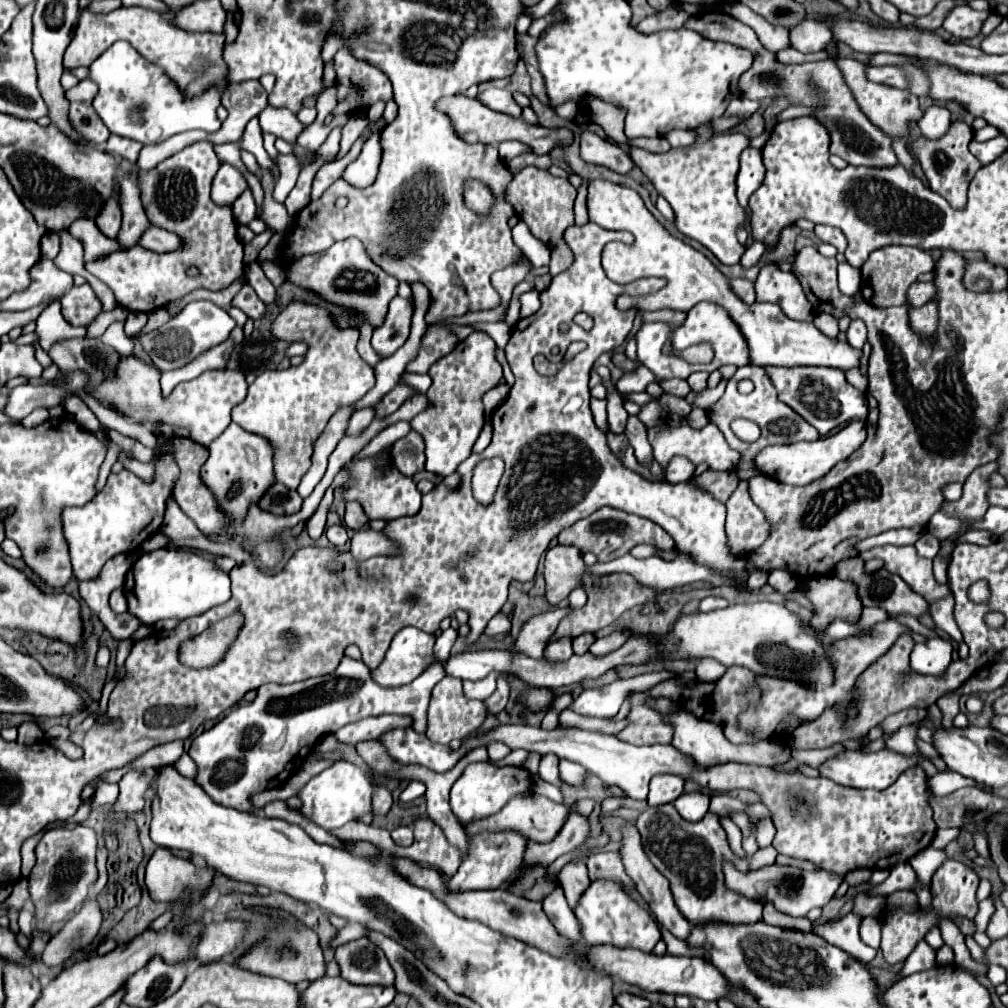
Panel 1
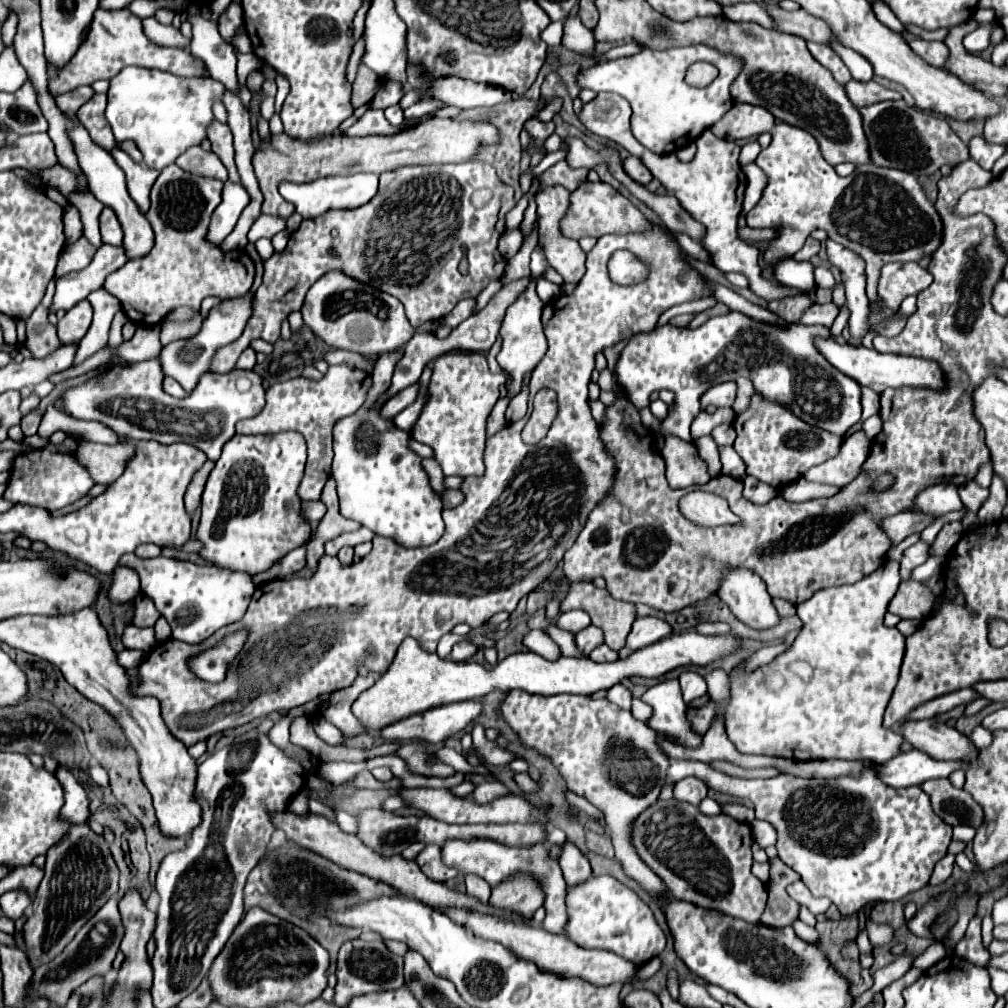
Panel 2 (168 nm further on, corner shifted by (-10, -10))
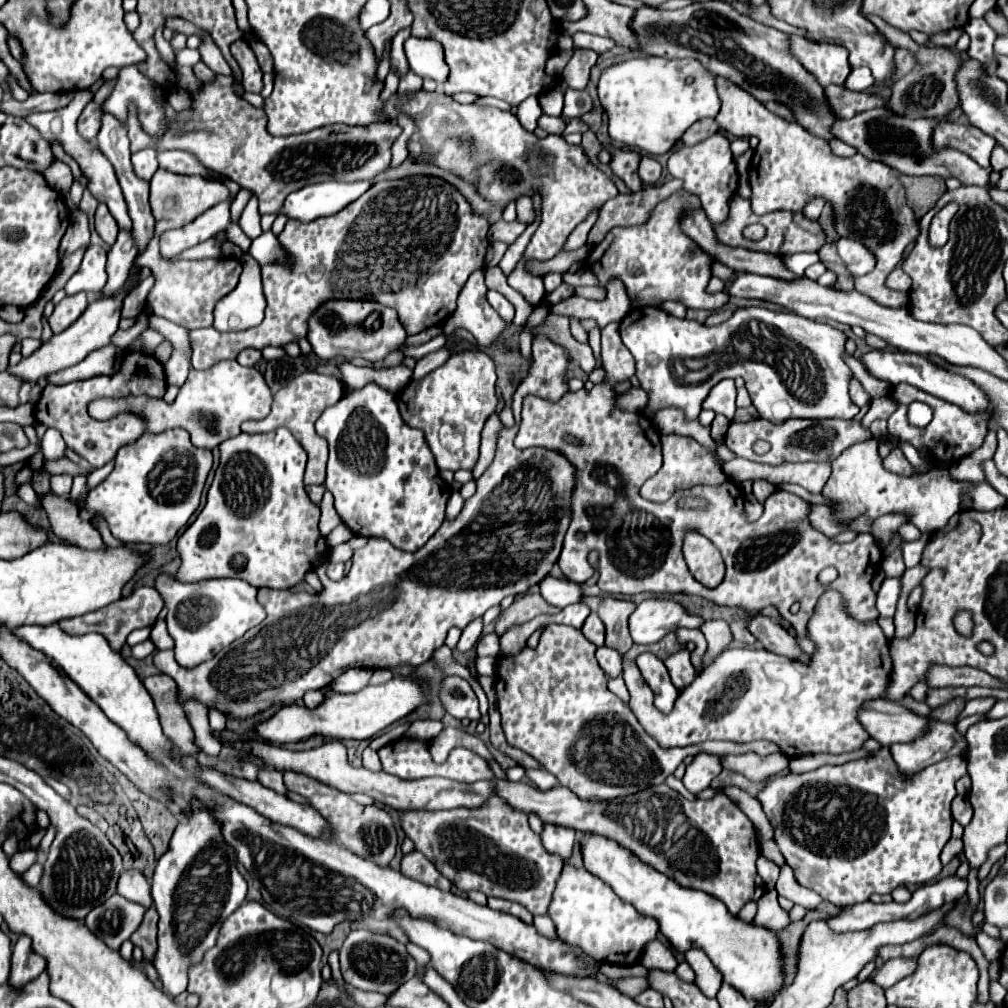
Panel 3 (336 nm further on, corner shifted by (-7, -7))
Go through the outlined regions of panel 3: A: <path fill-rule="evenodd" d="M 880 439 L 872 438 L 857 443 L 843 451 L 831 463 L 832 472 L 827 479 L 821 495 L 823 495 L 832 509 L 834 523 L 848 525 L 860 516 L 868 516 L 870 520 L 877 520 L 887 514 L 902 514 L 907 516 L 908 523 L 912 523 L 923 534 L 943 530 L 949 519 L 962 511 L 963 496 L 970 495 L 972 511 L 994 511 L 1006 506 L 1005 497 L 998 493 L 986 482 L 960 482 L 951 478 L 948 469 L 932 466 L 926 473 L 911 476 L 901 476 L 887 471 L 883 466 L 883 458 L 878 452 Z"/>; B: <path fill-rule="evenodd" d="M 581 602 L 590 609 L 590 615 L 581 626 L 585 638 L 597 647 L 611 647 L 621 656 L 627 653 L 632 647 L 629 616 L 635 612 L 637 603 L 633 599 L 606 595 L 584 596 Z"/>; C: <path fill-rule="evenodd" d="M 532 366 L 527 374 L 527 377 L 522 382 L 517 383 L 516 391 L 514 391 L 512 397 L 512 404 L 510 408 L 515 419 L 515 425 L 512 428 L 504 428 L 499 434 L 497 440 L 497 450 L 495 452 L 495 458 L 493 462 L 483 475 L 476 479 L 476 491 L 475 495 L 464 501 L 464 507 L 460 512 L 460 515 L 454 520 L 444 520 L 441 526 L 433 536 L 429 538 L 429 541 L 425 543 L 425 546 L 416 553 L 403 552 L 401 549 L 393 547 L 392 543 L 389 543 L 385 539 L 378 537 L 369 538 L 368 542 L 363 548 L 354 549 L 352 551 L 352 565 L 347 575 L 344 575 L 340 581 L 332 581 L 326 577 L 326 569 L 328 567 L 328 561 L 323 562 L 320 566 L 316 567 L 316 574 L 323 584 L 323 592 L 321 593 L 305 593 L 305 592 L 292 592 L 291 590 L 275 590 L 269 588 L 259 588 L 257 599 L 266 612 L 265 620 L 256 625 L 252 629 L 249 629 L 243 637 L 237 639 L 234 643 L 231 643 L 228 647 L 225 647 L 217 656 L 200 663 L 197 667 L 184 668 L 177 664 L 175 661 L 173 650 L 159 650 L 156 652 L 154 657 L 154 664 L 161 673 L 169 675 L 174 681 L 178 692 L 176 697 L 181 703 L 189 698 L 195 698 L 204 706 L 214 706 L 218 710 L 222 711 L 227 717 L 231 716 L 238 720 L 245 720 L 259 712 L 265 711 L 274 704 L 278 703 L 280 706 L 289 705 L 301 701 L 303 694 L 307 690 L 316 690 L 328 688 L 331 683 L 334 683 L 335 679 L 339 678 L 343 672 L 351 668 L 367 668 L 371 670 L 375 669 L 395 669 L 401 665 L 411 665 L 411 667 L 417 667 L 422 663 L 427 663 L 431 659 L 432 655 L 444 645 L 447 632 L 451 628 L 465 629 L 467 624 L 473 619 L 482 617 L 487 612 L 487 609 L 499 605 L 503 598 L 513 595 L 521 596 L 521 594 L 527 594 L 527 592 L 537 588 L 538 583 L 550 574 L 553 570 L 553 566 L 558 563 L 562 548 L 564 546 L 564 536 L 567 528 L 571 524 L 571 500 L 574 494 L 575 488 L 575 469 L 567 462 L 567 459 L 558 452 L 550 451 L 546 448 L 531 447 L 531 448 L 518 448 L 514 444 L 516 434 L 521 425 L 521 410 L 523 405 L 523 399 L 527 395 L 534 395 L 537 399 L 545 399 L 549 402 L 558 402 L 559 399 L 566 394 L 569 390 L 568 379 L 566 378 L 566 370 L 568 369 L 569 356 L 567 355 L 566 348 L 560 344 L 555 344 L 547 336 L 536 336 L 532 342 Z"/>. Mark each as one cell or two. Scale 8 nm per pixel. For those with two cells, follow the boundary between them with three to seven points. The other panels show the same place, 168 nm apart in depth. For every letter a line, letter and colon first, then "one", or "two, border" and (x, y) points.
A: one
B: two, border (590, 613), (594, 612), (602, 621), (605, 628), (604, 642), (606, 644)
C: one

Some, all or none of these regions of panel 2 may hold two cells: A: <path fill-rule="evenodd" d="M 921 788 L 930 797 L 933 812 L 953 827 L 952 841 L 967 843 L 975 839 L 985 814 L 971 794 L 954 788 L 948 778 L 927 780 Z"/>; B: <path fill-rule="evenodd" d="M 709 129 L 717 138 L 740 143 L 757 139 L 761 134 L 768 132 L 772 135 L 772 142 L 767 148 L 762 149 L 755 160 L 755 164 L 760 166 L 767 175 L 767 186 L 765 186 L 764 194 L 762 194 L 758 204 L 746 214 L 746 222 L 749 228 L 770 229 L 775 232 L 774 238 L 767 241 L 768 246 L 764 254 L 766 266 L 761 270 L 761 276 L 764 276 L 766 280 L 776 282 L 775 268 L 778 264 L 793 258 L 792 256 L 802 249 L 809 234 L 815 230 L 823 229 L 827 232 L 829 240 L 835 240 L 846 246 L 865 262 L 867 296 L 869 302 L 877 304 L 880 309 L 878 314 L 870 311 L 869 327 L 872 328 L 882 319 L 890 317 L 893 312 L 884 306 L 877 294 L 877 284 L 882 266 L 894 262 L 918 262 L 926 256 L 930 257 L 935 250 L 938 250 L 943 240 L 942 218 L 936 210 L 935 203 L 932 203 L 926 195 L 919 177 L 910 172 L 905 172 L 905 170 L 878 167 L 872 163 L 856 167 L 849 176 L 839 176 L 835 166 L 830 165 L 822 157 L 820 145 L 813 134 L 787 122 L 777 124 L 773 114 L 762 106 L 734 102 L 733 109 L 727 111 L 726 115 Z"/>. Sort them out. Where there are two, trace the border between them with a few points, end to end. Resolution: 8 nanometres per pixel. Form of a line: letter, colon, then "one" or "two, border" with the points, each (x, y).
A: two, border (952, 826), (963, 823), (970, 825), (976, 830)
B: one

